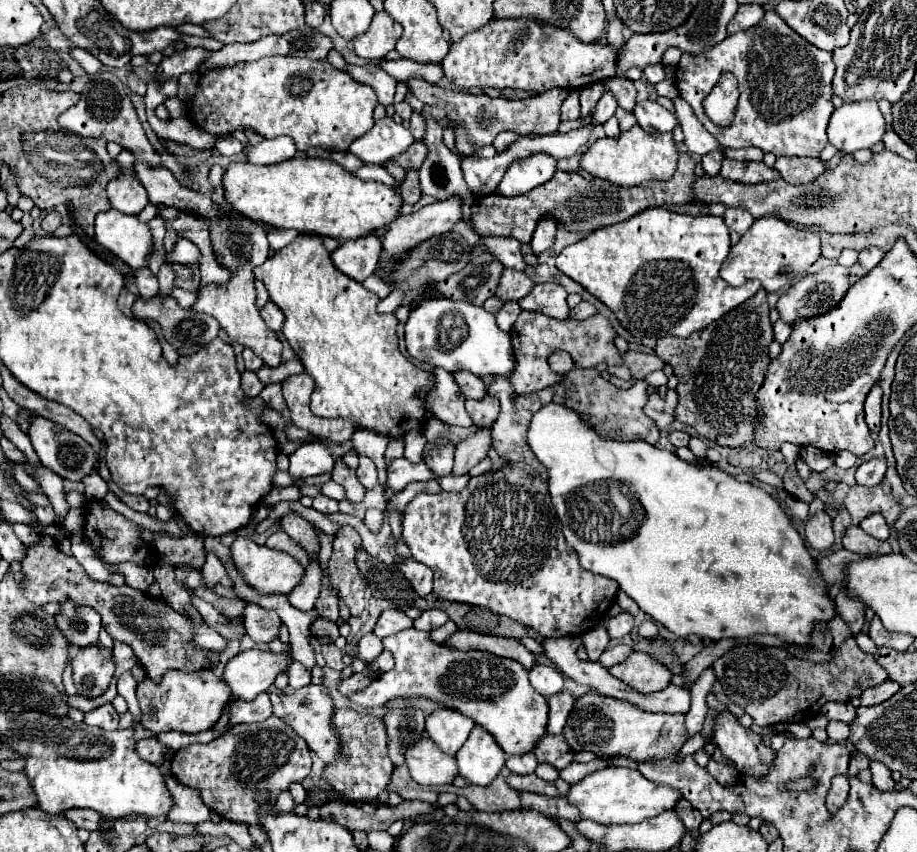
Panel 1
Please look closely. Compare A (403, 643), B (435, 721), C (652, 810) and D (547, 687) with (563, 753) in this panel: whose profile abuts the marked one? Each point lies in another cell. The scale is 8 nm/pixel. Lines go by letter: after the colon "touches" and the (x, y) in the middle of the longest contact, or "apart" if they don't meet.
A: touches (538, 742)
B: apart
C: apart
D: apart

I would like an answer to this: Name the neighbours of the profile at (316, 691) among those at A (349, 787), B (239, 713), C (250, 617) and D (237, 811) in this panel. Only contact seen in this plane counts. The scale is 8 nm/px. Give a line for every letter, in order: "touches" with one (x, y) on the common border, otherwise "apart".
A: touches (338, 739)
B: touches (270, 702)
C: apart
D: touches (293, 730)

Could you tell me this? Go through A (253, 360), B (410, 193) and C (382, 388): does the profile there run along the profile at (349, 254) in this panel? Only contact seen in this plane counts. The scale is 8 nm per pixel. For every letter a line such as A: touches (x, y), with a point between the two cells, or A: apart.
A: apart
B: apart
C: touches (341, 270)

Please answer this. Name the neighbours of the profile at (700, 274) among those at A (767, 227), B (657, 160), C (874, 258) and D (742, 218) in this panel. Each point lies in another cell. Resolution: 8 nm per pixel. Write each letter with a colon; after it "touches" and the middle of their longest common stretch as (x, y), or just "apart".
A: touches (730, 284)
B: apart
C: apart
D: touches (725, 223)

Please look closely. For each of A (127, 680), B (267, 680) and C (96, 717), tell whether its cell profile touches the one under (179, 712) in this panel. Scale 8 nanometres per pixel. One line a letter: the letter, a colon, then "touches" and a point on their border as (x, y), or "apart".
A: touches (138, 703)
B: touches (228, 685)
C: apart

